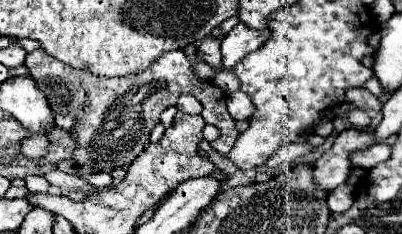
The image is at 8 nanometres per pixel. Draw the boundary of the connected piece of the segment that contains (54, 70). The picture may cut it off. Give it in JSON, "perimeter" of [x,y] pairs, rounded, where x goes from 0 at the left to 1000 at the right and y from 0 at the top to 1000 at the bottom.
{"perimeter":[[[109,214],[70,222],[60,282],[70,291],[70,325],[109,393],[134,487],[184,496],[179,581],[189,598],[189,632],[179,650],[179,684],[184,709],[199,718],[204,752],[229,735],[279,735],[328,701],[358,650],[378,547],[398,521],[403,470],[438,453],[453,402],[478,402],[493,419],[493,436],[507,453],[502,504],[542,547],[542,590],[522,607],[542,658],[562,667],[592,590],[582,513],[562,470],[562,402],[552,402],[552,385],[522,342],[498,342],[483,325],[468,239],[453,214],[403,231],[368,299],[303,333],[249,333],[229,308],[189,299],[119,239]]]}

